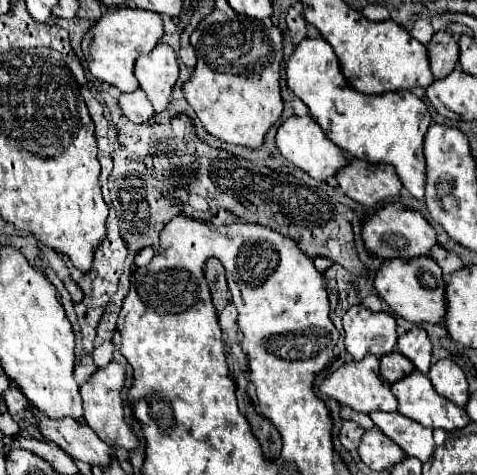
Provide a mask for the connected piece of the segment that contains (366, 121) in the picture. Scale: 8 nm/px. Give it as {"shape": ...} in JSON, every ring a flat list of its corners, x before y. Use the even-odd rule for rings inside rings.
{"shape":[[304,38,290,60,286,62,288,88,310,108,312,118,320,124,324,134,342,150,358,160,372,164,392,164,404,188,418,200,424,198,426,162,424,136,432,122,428,106,410,90,386,94,362,94,346,84,332,46,322,38]]}

